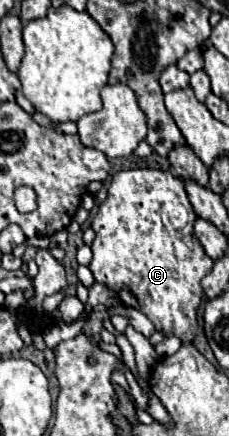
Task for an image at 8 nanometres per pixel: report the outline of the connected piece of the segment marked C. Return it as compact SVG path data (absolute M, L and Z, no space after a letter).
M129 169L115 173L109 185L107 199L99 205L99 213L91 221L95 241L91 243L93 259L89 263L89 269L97 283L107 285L125 307L133 307L147 315L155 329L163 331L165 337L175 335L181 339L181 343L195 341L197 307L203 299L203 289L199 281L213 269L213 259L207 257L197 239L193 241L193 249L183 243L183 235L193 233L195 223L195 215L187 209L191 211L191 203L185 193L185 181L179 181L169 171Z

